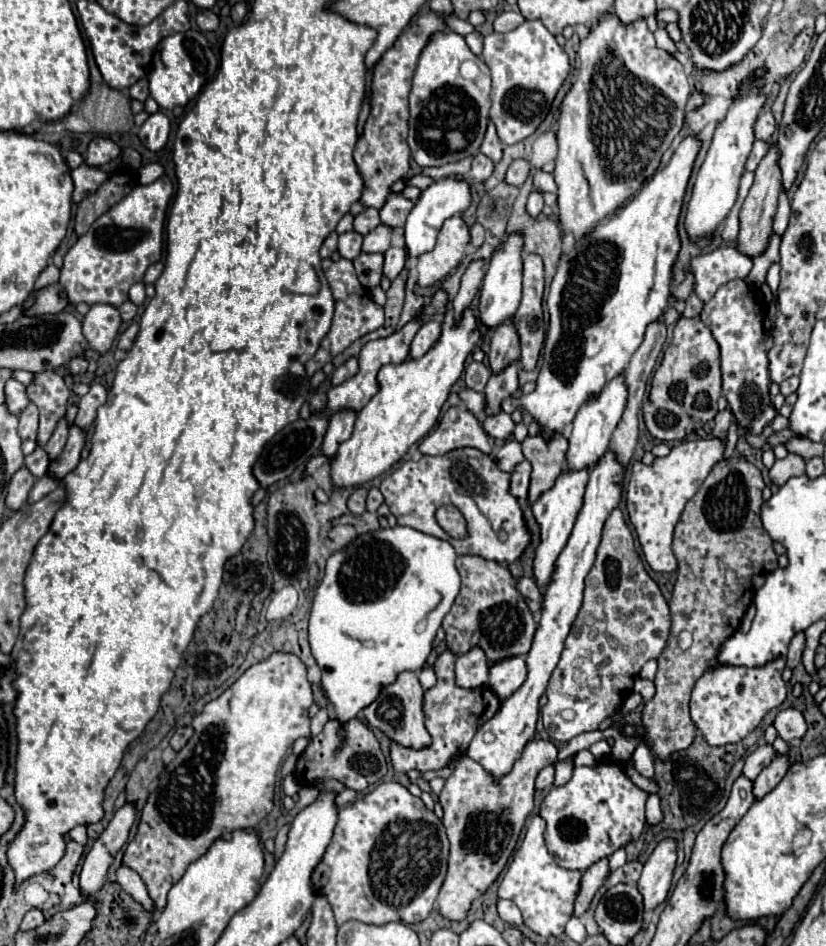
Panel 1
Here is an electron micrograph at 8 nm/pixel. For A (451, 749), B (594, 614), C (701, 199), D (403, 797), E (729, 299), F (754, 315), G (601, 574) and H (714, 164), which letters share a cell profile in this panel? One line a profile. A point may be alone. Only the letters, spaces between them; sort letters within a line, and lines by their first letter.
A
B G
C H
D
E F

